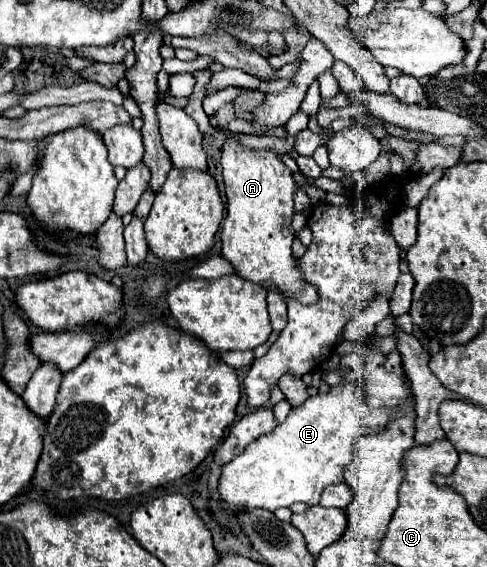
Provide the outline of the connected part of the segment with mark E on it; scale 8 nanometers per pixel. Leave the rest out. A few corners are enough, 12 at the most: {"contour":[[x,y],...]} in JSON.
{"contour":[[359,383],[309,397],[221,469],[233,513],[317,505],[359,435]]}

